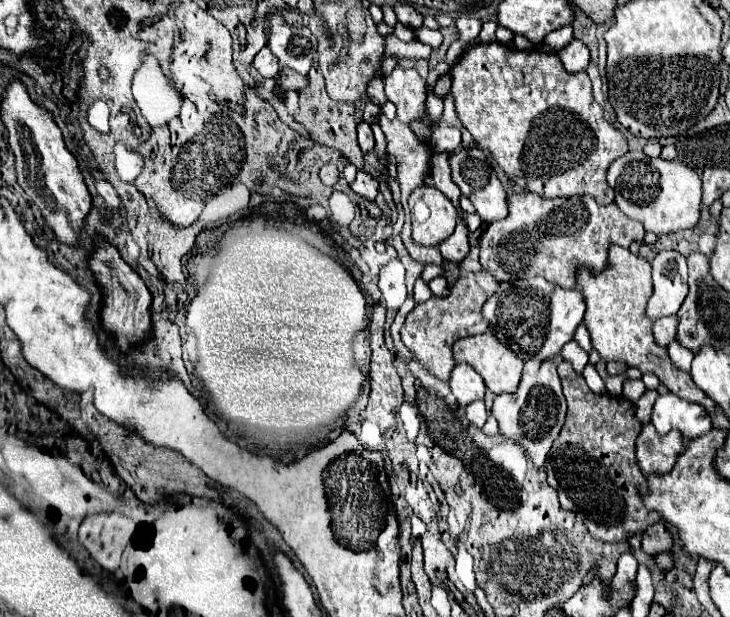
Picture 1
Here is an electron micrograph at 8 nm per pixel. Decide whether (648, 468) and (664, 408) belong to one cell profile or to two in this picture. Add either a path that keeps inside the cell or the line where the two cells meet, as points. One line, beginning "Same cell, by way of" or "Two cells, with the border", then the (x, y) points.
Two cells, with the border (651, 422), (656, 427), (656, 432), (660, 436), (676, 430), (676, 432), (680, 432), (687, 443)

